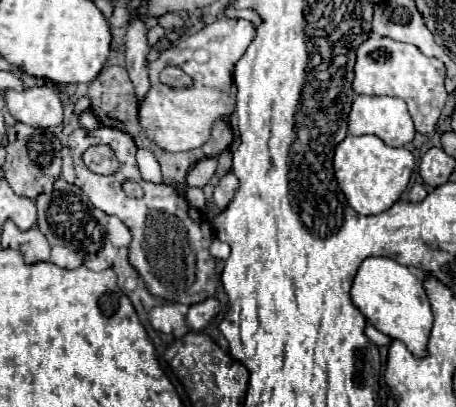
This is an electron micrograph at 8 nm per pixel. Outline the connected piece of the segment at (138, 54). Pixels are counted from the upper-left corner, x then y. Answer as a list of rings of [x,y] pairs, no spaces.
[[[132,18],[130,20],[130,28],[126,32],[126,70],[128,76],[136,88],[136,98],[140,102],[144,102],[148,90],[150,90],[150,82],[148,82],[148,70],[146,70],[146,54],[150,50],[150,46],[146,44],[146,26],[142,22],[142,18]]]

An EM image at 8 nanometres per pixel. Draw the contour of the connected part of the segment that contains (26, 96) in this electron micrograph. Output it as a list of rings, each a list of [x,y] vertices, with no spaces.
[[[48,86],[28,88],[24,92],[8,90],[6,106],[18,122],[34,128],[54,128],[60,126],[64,118],[64,108],[56,92]]]

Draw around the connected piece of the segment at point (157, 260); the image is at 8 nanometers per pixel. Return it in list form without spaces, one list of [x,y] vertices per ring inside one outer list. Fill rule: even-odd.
[[[78,128],[70,134],[70,150],[76,168],[76,186],[90,198],[90,202],[98,210],[110,216],[118,216],[130,228],[132,244],[128,258],[130,264],[136,268],[136,272],[142,276],[148,292],[168,302],[180,302],[186,306],[212,298],[216,292],[216,274],[214,274],[216,260],[208,252],[208,246],[212,244],[214,238],[212,224],[202,216],[200,210],[190,208],[186,200],[172,186],[138,180],[140,172],[134,160],[138,148],[132,136],[116,128],[100,128],[100,130]],[[94,144],[112,146],[114,156],[120,162],[120,168],[114,174],[98,176],[88,168],[84,168],[82,152]],[[126,178],[140,182],[140,186],[144,188],[144,198],[138,200],[138,198],[128,198],[124,194],[122,180]]]

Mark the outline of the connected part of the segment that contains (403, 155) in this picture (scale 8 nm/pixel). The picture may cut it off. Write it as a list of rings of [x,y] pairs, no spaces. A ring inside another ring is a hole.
[[[346,136],[344,142],[336,146],[334,172],[340,190],[358,214],[380,214],[400,200],[402,192],[408,188],[414,156],[406,148],[390,148],[376,136]]]

